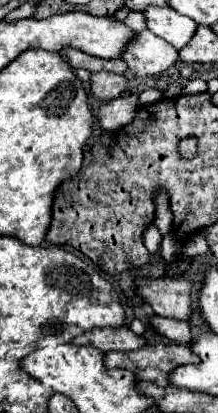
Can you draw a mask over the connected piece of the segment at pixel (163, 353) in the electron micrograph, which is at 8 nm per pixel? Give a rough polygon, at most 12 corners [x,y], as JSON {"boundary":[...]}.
{"boundary":[[191,345],[111,351],[109,369],[169,385],[173,369],[199,363]]}

